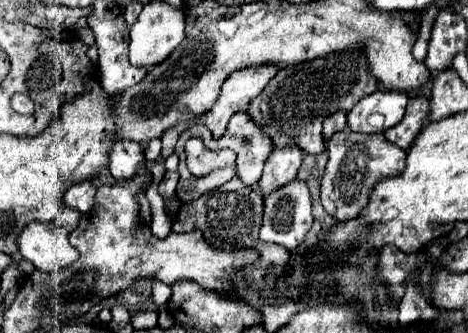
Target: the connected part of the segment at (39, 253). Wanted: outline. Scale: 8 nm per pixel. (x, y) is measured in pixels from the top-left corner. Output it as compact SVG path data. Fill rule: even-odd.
M68 213L52 223L28 223L18 235L18 251L40 271L60 271L78 259L68 235L76 229L80 213ZM70 215L70 217L68 217Z

